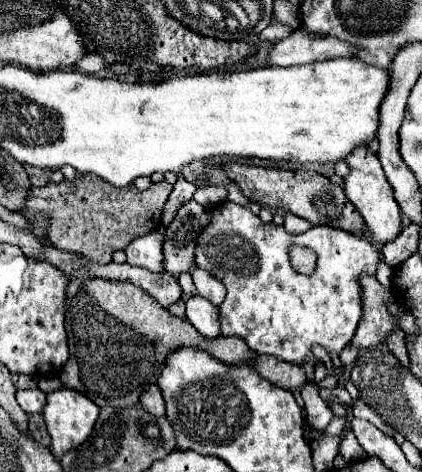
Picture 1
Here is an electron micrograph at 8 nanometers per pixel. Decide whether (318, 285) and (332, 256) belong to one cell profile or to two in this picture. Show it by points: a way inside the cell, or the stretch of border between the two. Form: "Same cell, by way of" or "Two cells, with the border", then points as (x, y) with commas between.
Same cell, by way of (315, 281)

